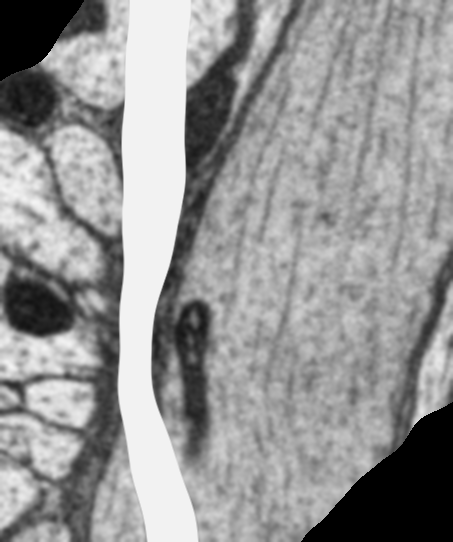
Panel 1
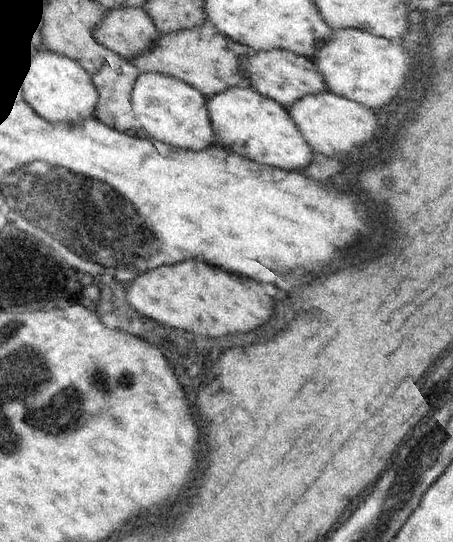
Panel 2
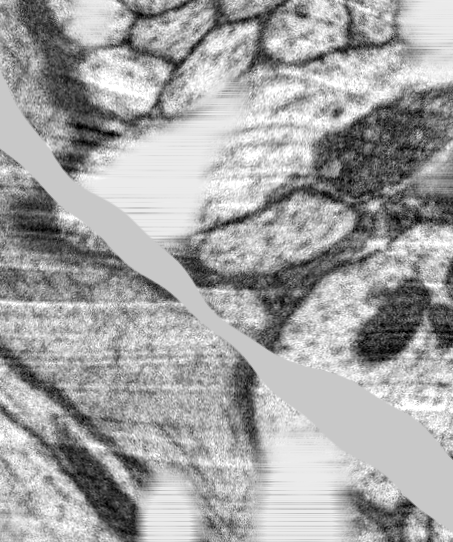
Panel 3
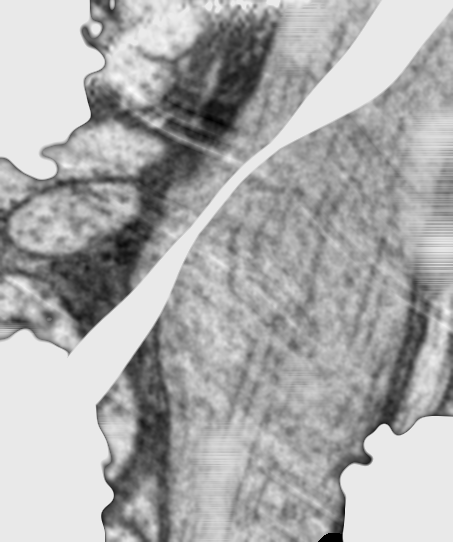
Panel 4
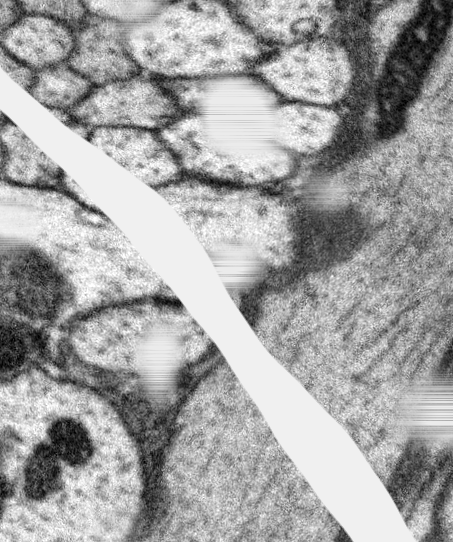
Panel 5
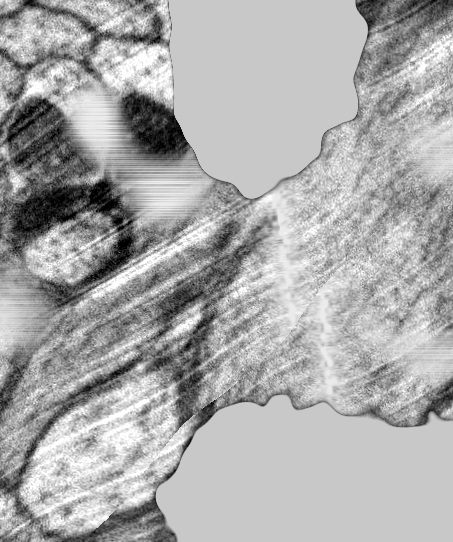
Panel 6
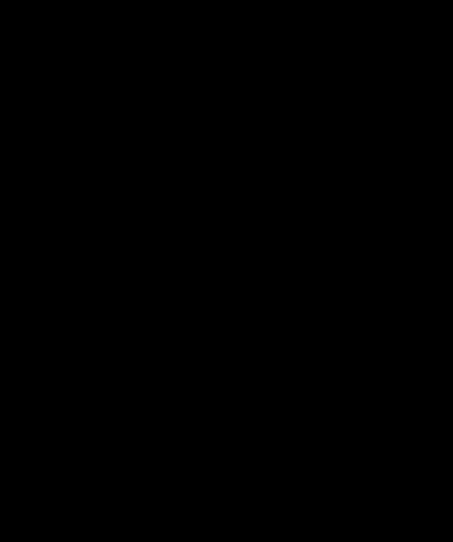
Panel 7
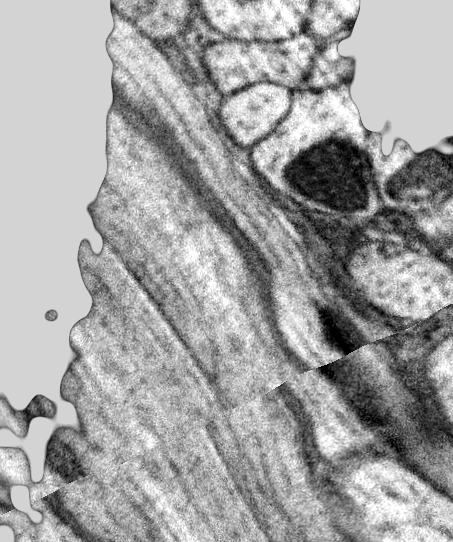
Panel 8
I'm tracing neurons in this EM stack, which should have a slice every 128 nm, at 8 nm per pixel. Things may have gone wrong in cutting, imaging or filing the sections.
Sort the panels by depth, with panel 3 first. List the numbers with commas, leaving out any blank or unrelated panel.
3, 2, 5, 4, 1, 8, 6

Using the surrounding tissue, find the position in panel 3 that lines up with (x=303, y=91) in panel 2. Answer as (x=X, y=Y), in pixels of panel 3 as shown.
(x=176, y=35)

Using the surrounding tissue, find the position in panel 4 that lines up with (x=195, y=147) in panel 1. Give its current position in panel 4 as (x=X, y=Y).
(x=92, y=266)

